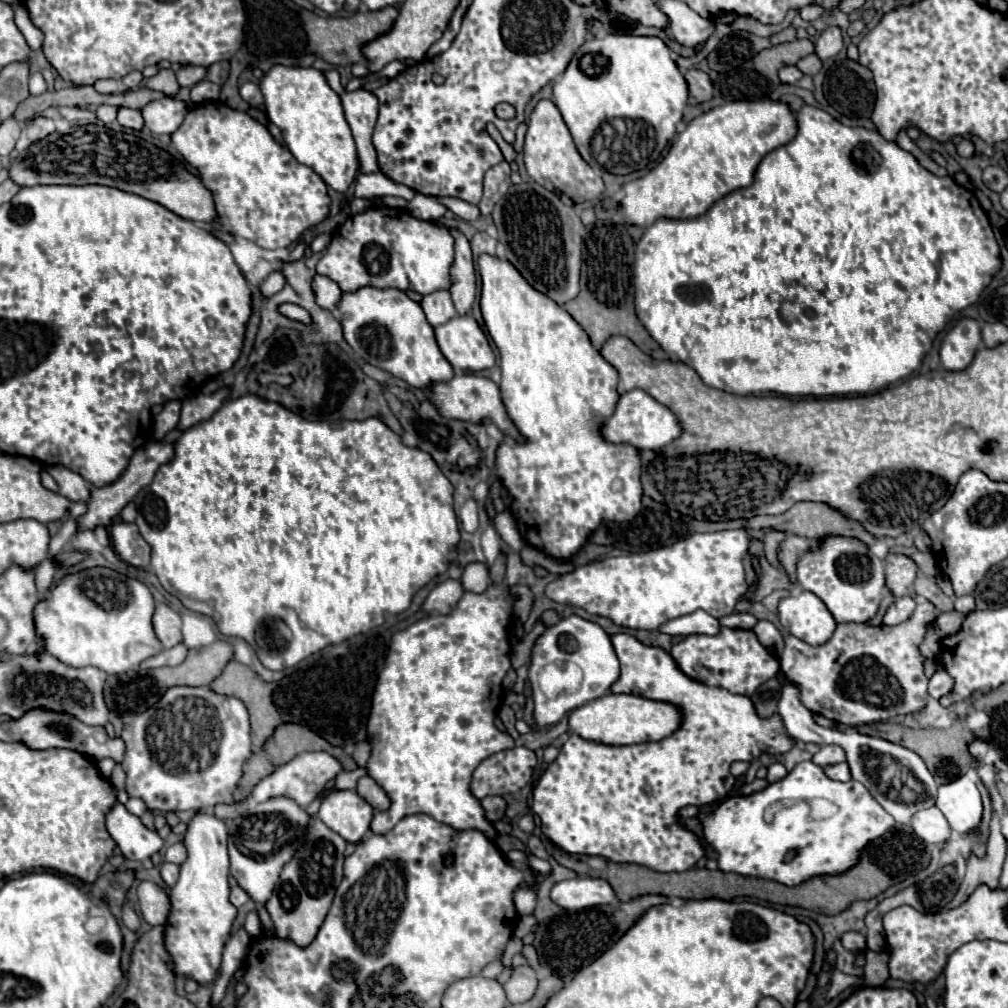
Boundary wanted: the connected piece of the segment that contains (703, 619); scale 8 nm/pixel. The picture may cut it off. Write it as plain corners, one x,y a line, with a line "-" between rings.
698,611
698,613
686,615
686,617
670,619
664,625
660,625
658,631
664,633
664,635
670,635
670,637
678,637
678,635
688,637
688,635
698,635
698,633
718,635
720,633
720,623
712,615
708,615
704,611

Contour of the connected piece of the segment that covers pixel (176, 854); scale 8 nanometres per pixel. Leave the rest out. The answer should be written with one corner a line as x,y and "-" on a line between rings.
180,841
180,843
174,843
174,845
170,845
168,849
166,849
166,853
164,853
164,859
166,861
172,861
172,863
184,863
184,859
188,857
188,853
186,853
186,847
184,847
184,843

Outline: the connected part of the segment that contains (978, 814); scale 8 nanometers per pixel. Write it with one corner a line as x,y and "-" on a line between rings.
964,775
950,785
938,789
936,807
948,819
952,831
966,835
974,833
982,821
982,799
976,783

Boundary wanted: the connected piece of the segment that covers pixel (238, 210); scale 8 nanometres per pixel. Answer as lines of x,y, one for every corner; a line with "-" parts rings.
220,101
196,105
172,135
172,143
180,155
200,171
204,185
212,191
218,209
216,223
222,227
232,227
234,223
234,235
244,235
244,239
250,239
264,249
290,247
306,229
322,223
330,213
328,187
322,177
314,169
298,163
262,123
244,111
230,109

